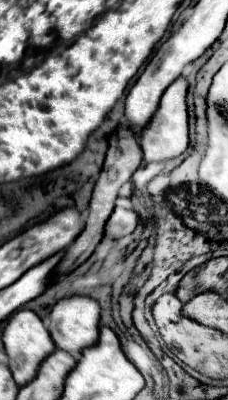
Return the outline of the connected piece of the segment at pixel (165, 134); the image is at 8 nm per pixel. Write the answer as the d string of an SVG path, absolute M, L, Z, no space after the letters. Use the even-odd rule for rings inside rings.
M178 77L178 79L164 91L164 95L162 95L162 99L160 99L160 105L158 105L156 113L152 115L148 127L142 129L142 133L138 135L146 163L152 163L152 161L168 161L168 159L174 159L174 157L178 157L180 153L186 151L186 147L188 147L186 89L188 89L186 79L184 79L184 77Z

